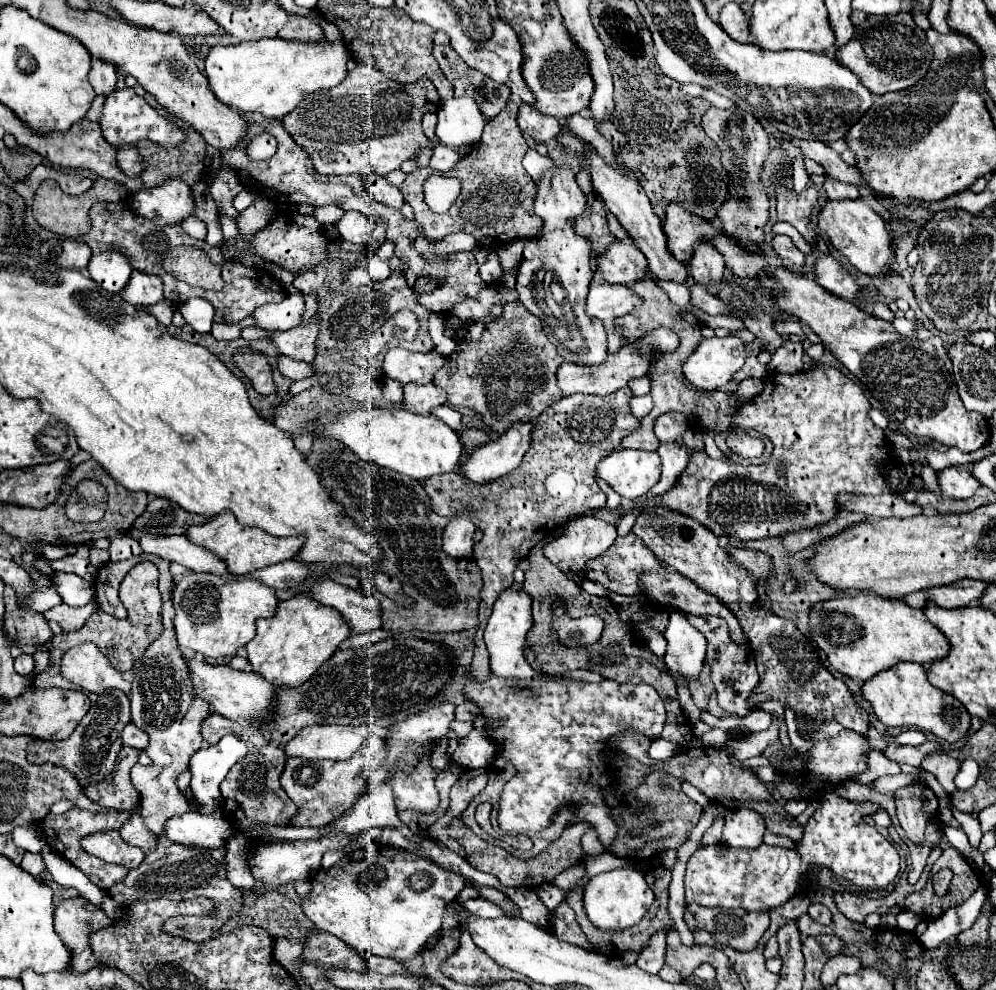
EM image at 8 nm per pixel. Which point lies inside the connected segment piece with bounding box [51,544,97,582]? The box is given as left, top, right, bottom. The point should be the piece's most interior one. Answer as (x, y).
(79, 563)

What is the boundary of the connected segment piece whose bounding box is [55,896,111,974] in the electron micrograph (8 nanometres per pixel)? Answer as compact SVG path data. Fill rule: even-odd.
M83 896L65 898L55 906L55 932L73 950L73 972L81 974L99 964L91 954L87 936L93 930L105 928L109 924L109 916L105 916L105 912L101 912L101 908L95 904L89 904Z

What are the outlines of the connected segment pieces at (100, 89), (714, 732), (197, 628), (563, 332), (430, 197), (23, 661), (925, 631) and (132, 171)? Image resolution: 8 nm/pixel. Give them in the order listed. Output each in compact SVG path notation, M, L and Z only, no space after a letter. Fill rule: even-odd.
M91 58L91 72L89 72L89 82L95 88L97 94L109 94L115 90L117 74L115 66L109 62L103 62L101 58Z
M711 728L709 732L703 732L699 736L703 746L713 746L713 748L723 748L727 742L727 730L723 728Z
M187 574L177 580L173 590L175 604L175 632L181 648L189 648L197 654L223 658L235 656L239 648L247 646L255 636L255 620L271 618L277 608L275 590L259 580L225 582L213 574Z
M557 166L543 172L535 182L535 190L533 210L545 220L545 228L537 238L525 242L515 286L519 300L531 314L541 318L549 342L565 362L585 366L603 364L607 360L607 330L601 320L593 320L585 312L589 282L593 280L591 248L589 242L577 236L569 224L571 218L583 212L587 198L575 182L575 172L569 166Z
M433 174L429 176L429 180L425 180L423 188L425 188L425 202L429 204L429 208L437 214L443 214L457 200L461 192L461 180Z
M22 654L14 660L14 669L21 676L31 676L35 670L35 660L31 655Z
M841 594L839 598L813 606L811 632L837 672L863 682L899 662L929 666L933 660L949 656L949 640L929 622L923 610L911 608L903 600L873 594Z
M119 146L117 148L117 160L119 166L129 174L129 176L139 176L143 162L137 154L137 146Z

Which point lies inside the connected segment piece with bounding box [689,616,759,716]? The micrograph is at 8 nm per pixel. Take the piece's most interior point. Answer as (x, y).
(733, 671)

